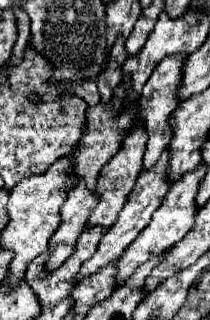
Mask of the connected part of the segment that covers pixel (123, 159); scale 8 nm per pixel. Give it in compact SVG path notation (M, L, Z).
M138 126L128 138L126 138L126 144L120 146L118 154L114 154L106 166L100 170L100 176L98 176L98 186L96 186L96 196L98 196L98 204L94 206L90 218L88 218L88 224L86 224L86 230L88 228L94 228L94 226L102 226L102 228L110 228L116 218L118 218L118 212L122 210L130 190L134 188L134 182L142 170L142 156L144 156L144 144L146 144L146 132L142 130L142 126Z

